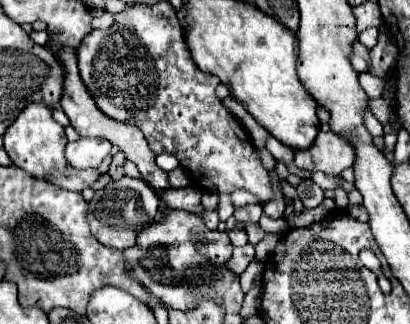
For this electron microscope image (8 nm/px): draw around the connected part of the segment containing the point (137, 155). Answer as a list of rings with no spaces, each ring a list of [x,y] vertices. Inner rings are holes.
[[[52,47],[52,51],[56,51],[56,55],[62,59],[64,67],[66,67],[66,81],[64,81],[66,87],[64,87],[64,95],[62,95],[60,105],[62,105],[64,113],[68,115],[70,125],[72,125],[82,137],[104,137],[104,139],[112,141],[114,145],[120,147],[120,151],[124,151],[126,159],[130,159],[130,161],[138,167],[142,179],[146,179],[146,181],[148,181],[152,187],[156,187],[156,189],[168,189],[168,175],[154,163],[154,153],[150,151],[148,141],[142,137],[142,133],[138,131],[138,127],[128,125],[128,123],[118,123],[118,121],[106,117],[106,115],[96,107],[96,103],[94,103],[92,97],[88,95],[88,91],[86,91],[86,87],[84,87],[84,83],[82,83],[82,79],[80,79],[80,75],[78,75],[76,53],[70,51],[70,49],[58,49],[58,47]]]

